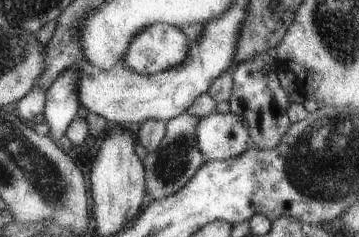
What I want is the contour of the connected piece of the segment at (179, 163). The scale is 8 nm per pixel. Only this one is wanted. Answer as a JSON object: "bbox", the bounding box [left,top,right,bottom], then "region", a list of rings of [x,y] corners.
{"bbox":[144,111,207,199],"region":[[[186,111],[171,118],[167,121],[165,137],[160,141],[158,148],[154,152],[148,153],[144,159],[145,182],[154,199],[158,199],[158,196],[166,198],[178,192],[207,161],[197,145],[196,127],[199,120],[198,115],[191,115]]]}

